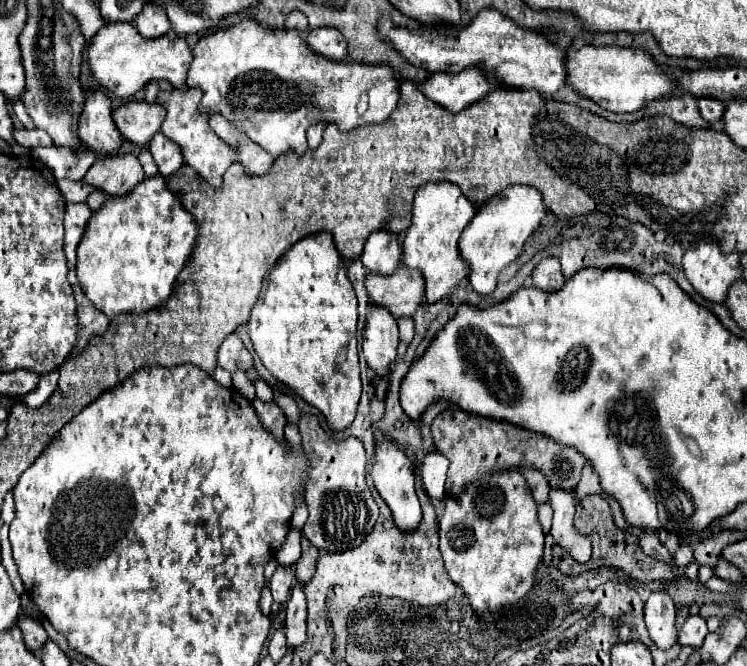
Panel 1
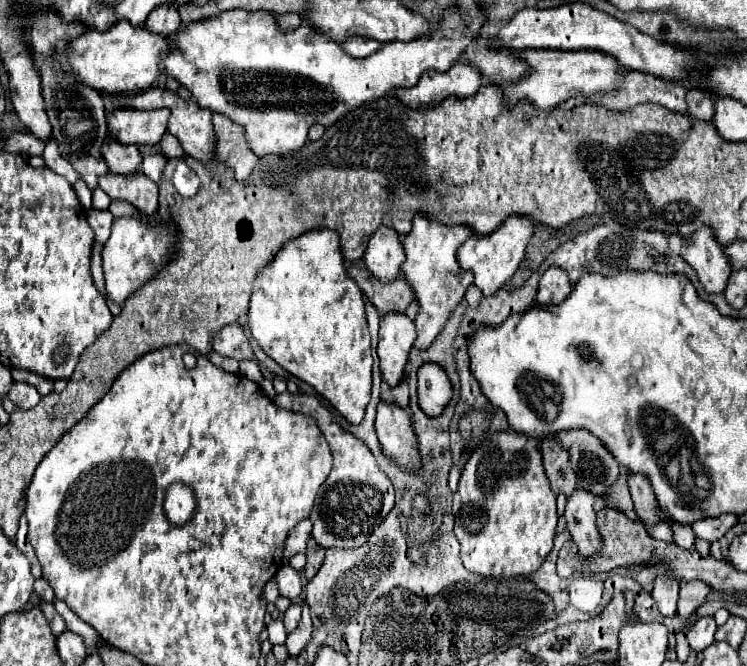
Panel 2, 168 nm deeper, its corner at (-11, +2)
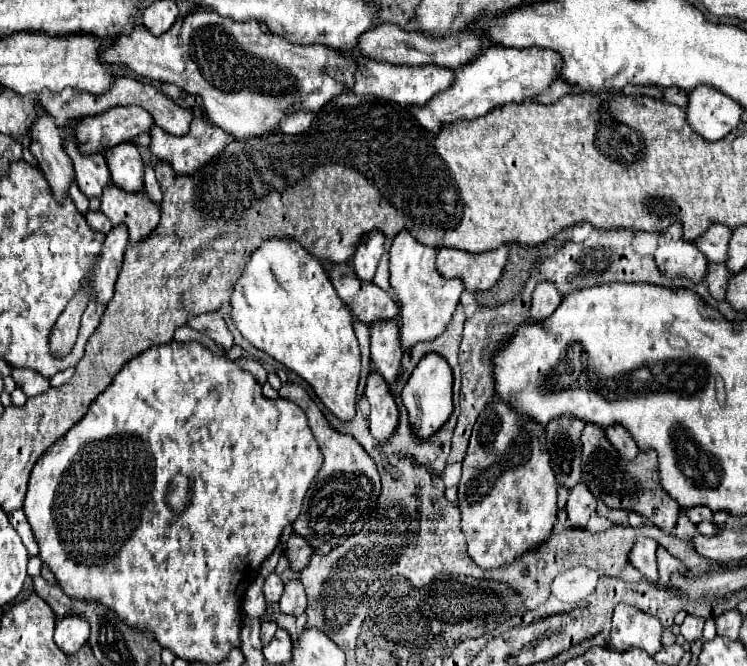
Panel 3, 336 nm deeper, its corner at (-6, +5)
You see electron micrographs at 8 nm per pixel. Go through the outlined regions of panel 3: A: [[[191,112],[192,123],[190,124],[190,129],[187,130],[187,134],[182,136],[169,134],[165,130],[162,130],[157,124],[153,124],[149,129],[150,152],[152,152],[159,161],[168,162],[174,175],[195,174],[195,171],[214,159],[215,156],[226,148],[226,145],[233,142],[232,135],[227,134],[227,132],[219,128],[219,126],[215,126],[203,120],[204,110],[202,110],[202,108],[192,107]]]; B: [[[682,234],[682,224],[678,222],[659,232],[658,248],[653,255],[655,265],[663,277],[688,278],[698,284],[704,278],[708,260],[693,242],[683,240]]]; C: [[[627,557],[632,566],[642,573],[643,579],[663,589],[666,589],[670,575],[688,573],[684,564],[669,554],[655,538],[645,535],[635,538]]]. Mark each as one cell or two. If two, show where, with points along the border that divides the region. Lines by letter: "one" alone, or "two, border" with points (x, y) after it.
A: one
B: one
C: two, border (658, 544), (655, 553), (658, 570), (656, 583)

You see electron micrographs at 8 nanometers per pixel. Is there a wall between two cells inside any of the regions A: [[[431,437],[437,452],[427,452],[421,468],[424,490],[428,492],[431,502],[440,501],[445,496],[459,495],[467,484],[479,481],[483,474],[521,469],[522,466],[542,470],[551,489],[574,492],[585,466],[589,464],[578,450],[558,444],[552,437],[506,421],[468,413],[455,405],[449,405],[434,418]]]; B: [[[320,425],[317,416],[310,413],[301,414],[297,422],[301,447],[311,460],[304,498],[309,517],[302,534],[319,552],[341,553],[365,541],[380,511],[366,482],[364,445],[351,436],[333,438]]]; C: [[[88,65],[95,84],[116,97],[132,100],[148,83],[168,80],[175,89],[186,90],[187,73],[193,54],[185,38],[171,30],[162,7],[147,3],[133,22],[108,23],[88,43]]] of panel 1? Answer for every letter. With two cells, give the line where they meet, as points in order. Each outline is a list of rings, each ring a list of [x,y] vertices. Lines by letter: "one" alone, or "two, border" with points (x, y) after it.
A: two, border (437, 452), (439, 451), (448, 462), (444, 481), (446, 495)
B: one
C: two, border (133, 22), (132, 24), (135, 28), (142, 35), (149, 38), (159, 36), (170, 30)

